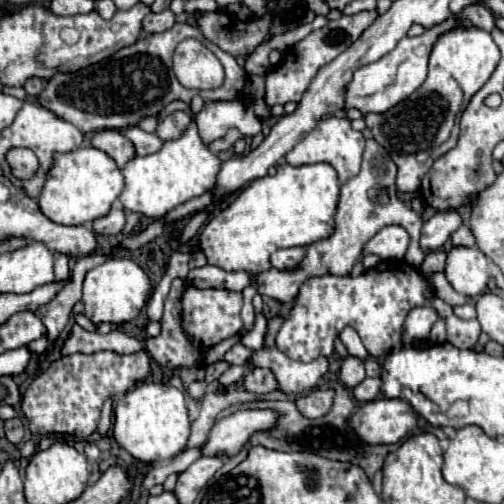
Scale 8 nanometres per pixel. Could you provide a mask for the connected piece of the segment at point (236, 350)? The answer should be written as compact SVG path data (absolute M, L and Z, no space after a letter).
M242 344L232 346L232 348L224 354L224 362L228 362L228 364L246 364L248 358L250 358L250 350L248 350L246 346L242 346Z

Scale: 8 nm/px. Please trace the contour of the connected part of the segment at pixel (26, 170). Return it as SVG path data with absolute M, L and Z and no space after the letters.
M14 148L8 152L8 162L12 166L12 172L16 178L32 178L36 168L38 168L38 162L36 162L36 156L32 154L32 150L26 150L26 148Z

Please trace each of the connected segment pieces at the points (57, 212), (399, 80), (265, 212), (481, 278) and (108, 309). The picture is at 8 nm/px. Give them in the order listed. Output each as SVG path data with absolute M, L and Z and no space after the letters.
M86 146L74 152L56 154L54 168L48 172L48 180L42 188L38 204L44 216L48 216L50 220L58 224L78 226L106 216L112 208L112 202L120 196L122 188L124 188L124 176L116 166L114 158L110 158L106 152L98 148Z
M446 20L444 24L438 24L430 30L426 30L422 36L416 36L416 38L406 36L398 42L398 46L392 52L388 52L386 56L382 56L380 60L376 60L372 64L366 64L366 66L358 68L354 72L354 78L346 86L344 108L346 110L358 108L362 114L368 114L368 112L382 114L382 112L390 110L392 106L396 106L398 102L402 102L404 98L408 98L426 80L426 64L428 64L428 56L430 56L430 50L434 46L436 38L444 30L454 28L456 24L460 24L460 22L458 20Z
M282 164L274 176L252 180L226 208L208 220L198 236L200 250L208 264L224 270L264 272L270 268L270 254L274 250L308 246L332 234L338 194L338 174L330 164L308 164L298 168Z
M452 248L444 272L452 288L464 296L478 296L490 280L488 258L478 248Z
M112 258L106 260L104 264L92 268L86 278L84 278L84 314L90 318L94 324L100 322L110 322L110 324L124 324L134 318L138 318L140 310L146 306L148 294L152 290L150 278L146 272L132 260L128 258Z

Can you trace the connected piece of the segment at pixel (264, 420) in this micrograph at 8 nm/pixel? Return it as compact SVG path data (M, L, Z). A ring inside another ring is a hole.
M240 410L216 420L202 446L202 456L234 456L254 432L274 428L276 414L272 410Z

